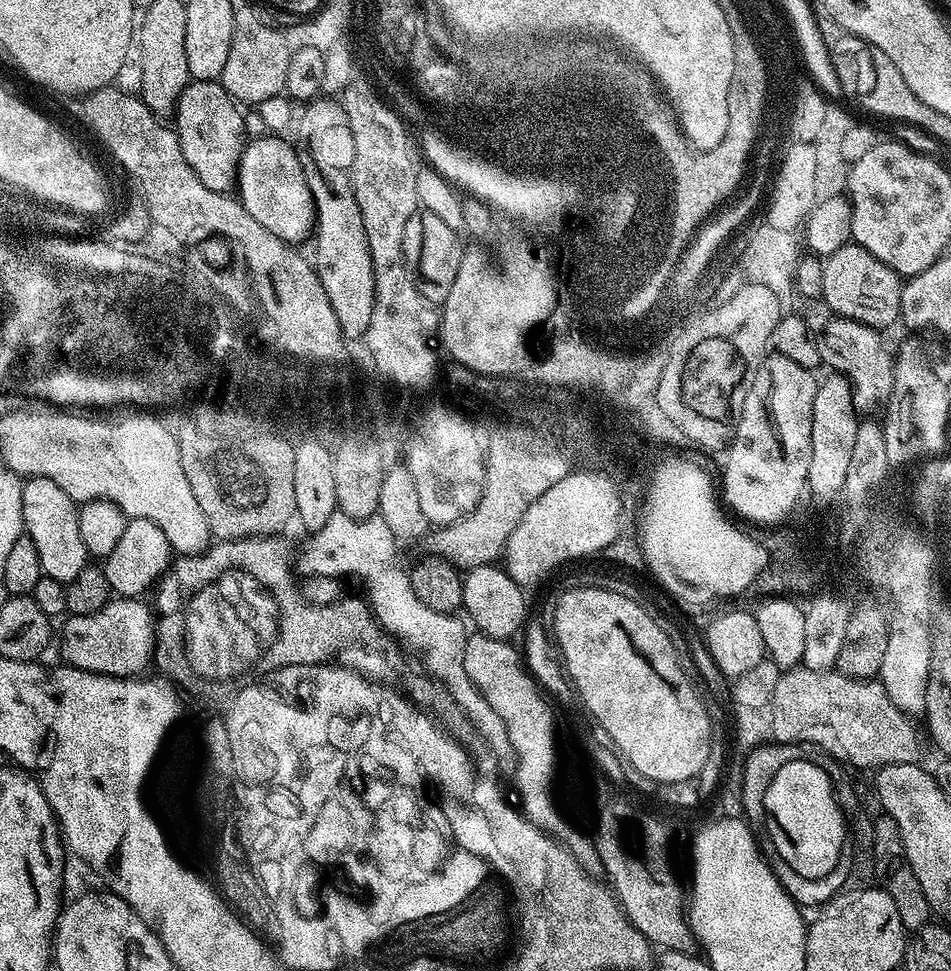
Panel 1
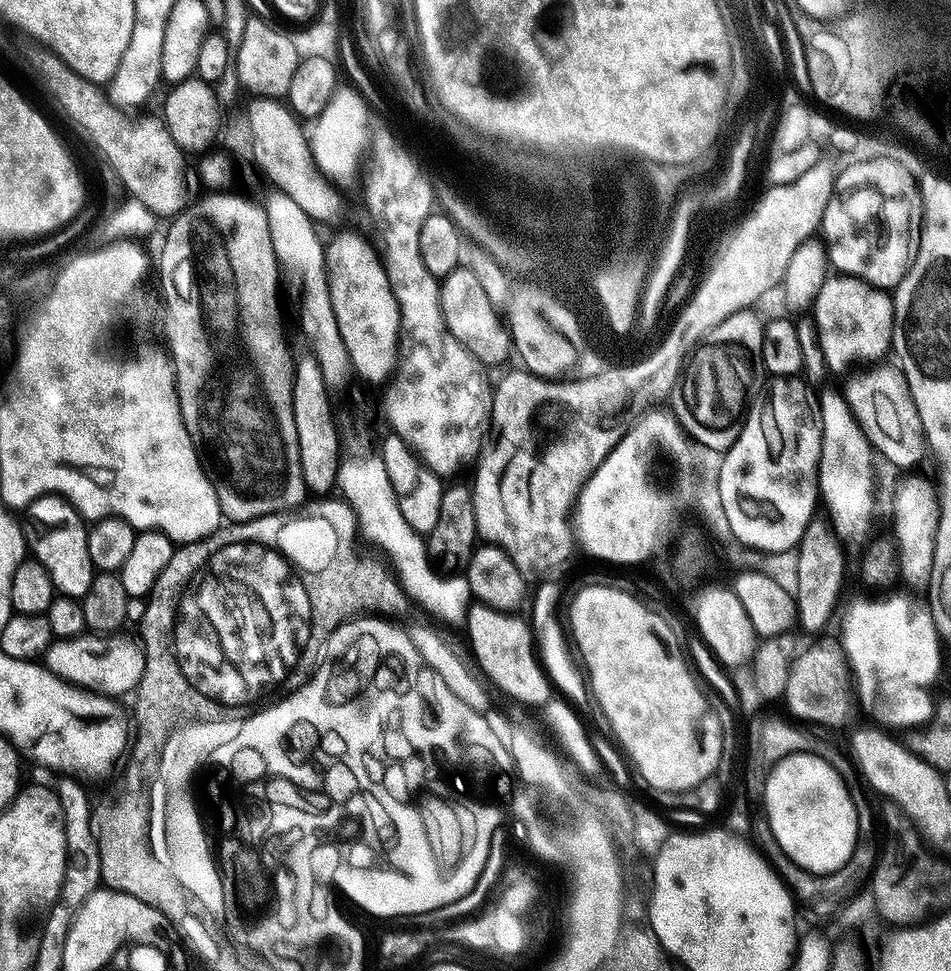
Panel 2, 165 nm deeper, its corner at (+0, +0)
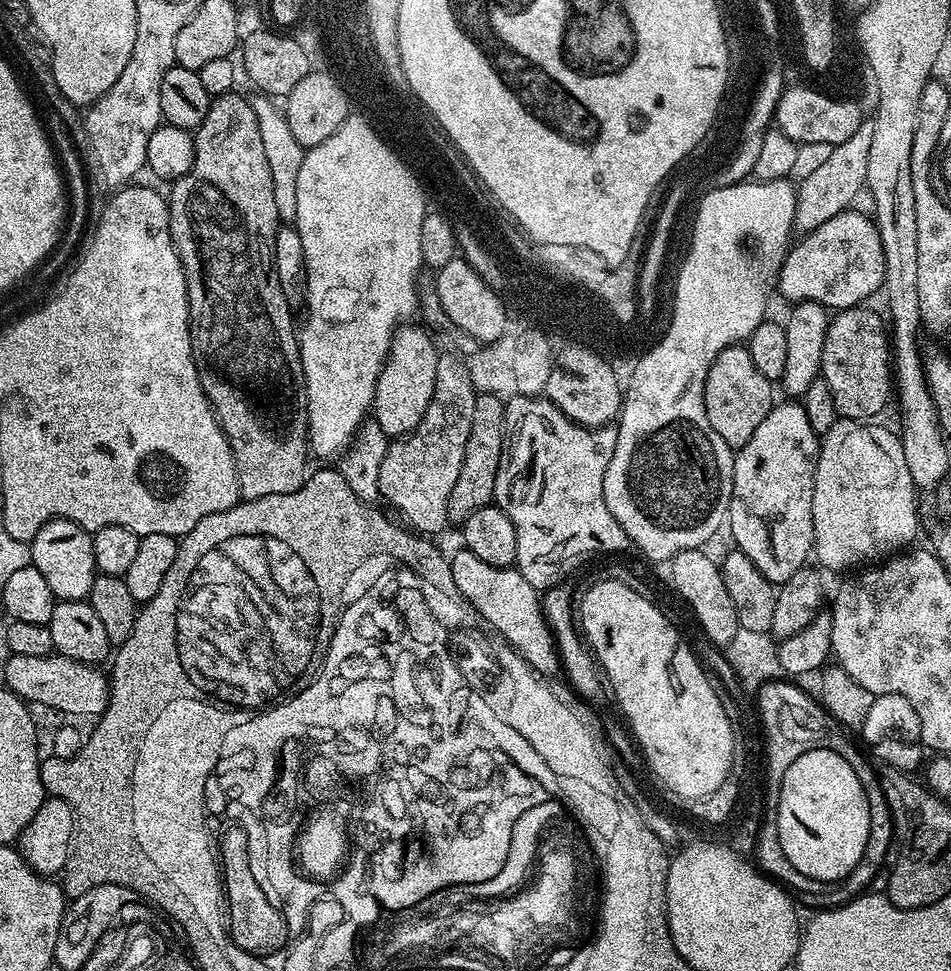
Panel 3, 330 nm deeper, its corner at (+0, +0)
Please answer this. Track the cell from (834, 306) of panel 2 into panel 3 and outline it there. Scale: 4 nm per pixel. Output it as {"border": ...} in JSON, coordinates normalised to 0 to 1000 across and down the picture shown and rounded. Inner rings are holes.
{"border":[[[913,315],[882,318],[872,329],[869,352],[864,356],[862,387],[877,406],[880,429],[916,434],[934,416],[940,404],[940,383],[936,378],[936,342]]]}

